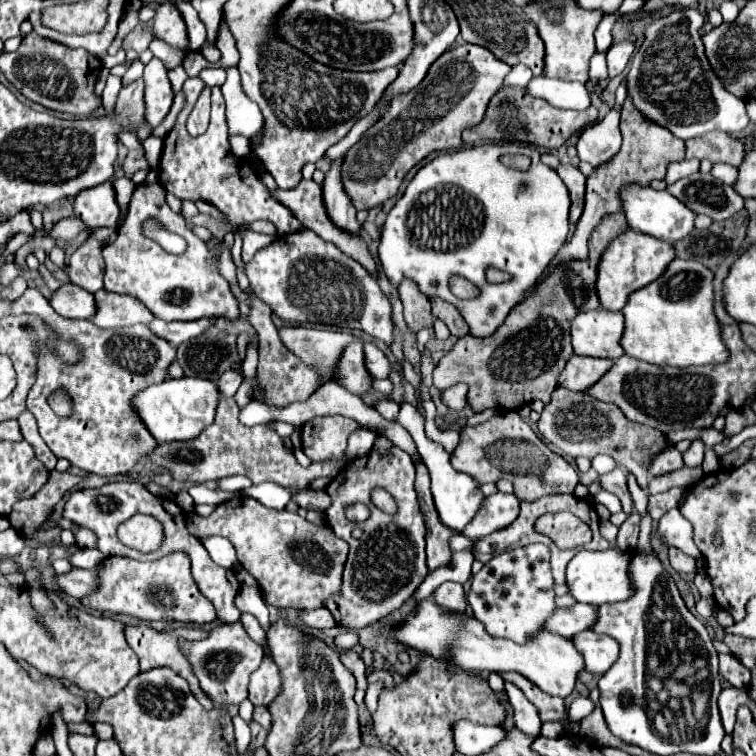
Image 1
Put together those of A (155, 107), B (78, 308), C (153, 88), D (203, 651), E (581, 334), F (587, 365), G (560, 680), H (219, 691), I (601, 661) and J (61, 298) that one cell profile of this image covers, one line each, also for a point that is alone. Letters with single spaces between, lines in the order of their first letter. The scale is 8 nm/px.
A C
B J
D H
E
F
G
I

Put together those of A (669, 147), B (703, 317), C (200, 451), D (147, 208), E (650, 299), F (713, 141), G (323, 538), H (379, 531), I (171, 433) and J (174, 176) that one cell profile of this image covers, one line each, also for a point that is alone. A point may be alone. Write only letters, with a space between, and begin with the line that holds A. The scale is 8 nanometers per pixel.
A
B E
C
D
F
G
H
I
J

